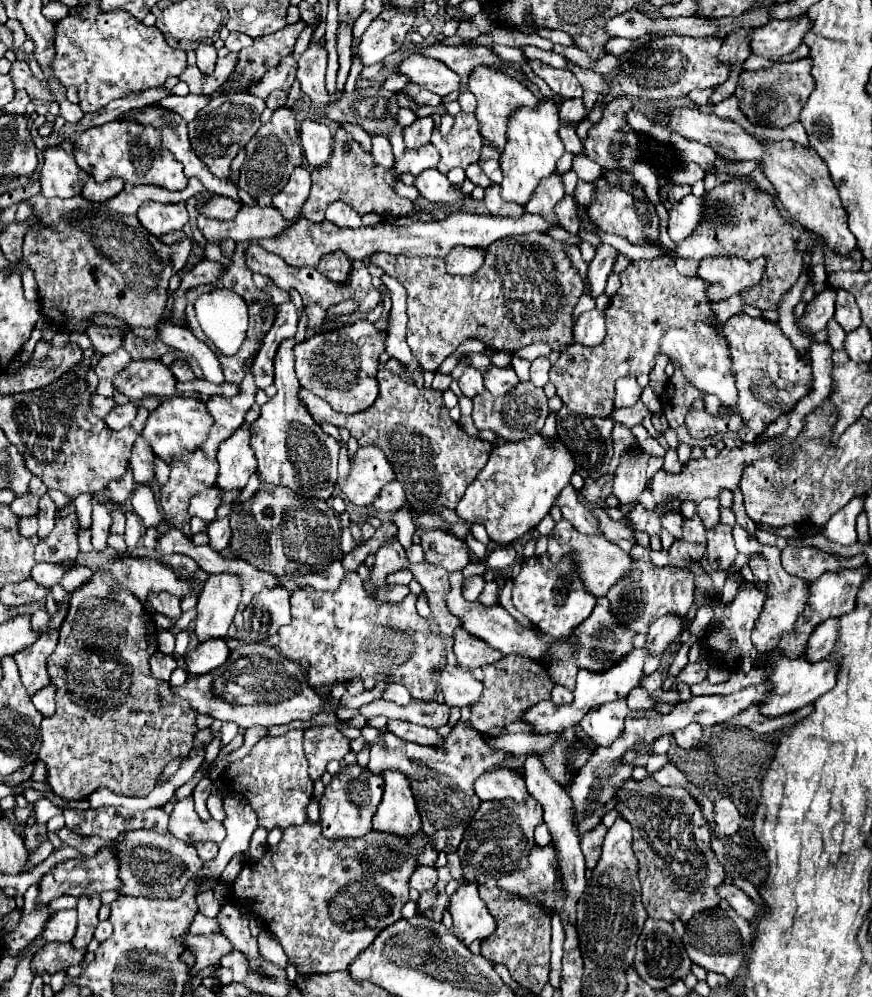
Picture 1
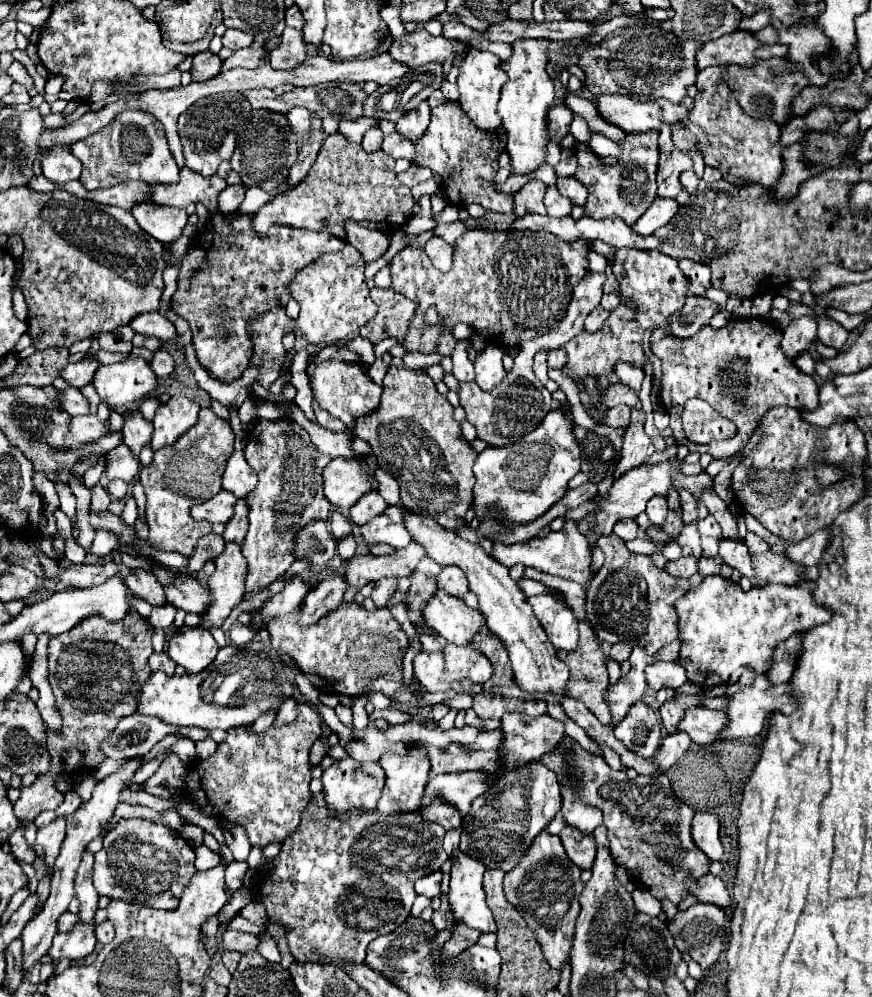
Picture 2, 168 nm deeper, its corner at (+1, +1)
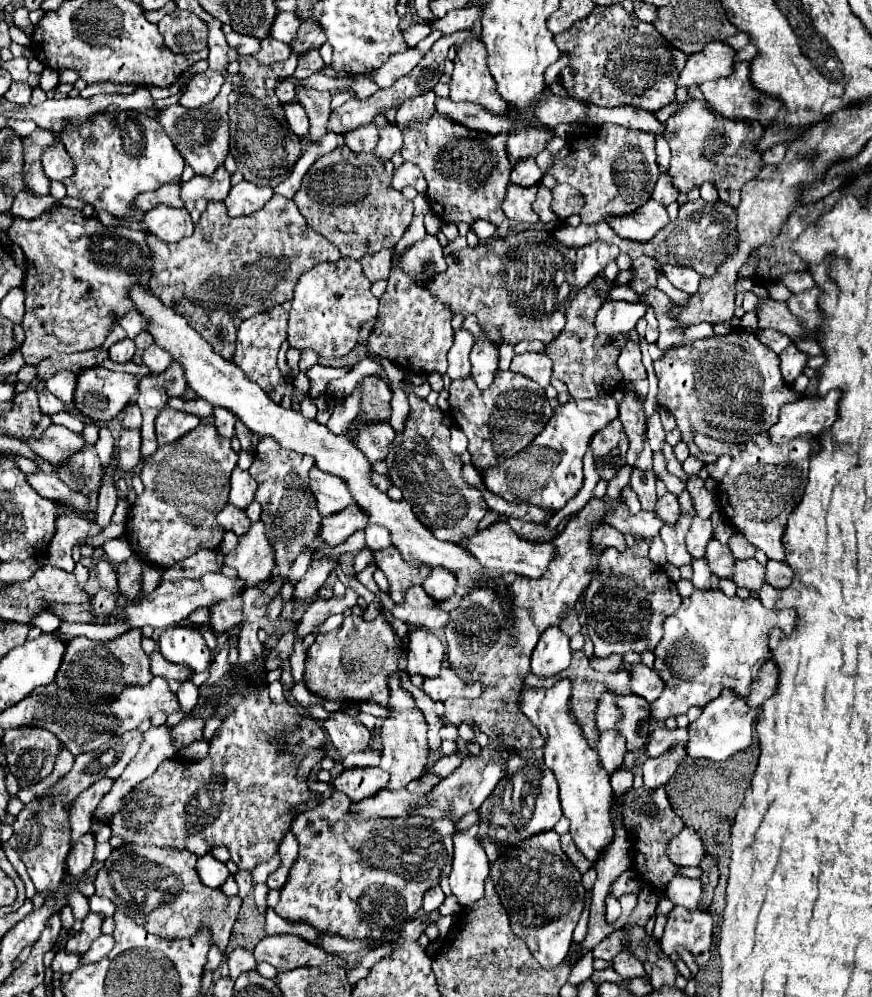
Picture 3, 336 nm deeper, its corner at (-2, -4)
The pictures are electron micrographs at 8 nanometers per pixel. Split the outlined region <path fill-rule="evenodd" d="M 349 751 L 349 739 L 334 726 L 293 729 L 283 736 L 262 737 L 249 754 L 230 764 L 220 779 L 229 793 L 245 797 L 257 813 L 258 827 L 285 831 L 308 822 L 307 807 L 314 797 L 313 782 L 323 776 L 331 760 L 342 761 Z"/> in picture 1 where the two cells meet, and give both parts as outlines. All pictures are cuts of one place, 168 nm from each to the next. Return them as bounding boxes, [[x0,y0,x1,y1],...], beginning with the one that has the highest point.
[[303,726,350,780],[220,729,314,831]]

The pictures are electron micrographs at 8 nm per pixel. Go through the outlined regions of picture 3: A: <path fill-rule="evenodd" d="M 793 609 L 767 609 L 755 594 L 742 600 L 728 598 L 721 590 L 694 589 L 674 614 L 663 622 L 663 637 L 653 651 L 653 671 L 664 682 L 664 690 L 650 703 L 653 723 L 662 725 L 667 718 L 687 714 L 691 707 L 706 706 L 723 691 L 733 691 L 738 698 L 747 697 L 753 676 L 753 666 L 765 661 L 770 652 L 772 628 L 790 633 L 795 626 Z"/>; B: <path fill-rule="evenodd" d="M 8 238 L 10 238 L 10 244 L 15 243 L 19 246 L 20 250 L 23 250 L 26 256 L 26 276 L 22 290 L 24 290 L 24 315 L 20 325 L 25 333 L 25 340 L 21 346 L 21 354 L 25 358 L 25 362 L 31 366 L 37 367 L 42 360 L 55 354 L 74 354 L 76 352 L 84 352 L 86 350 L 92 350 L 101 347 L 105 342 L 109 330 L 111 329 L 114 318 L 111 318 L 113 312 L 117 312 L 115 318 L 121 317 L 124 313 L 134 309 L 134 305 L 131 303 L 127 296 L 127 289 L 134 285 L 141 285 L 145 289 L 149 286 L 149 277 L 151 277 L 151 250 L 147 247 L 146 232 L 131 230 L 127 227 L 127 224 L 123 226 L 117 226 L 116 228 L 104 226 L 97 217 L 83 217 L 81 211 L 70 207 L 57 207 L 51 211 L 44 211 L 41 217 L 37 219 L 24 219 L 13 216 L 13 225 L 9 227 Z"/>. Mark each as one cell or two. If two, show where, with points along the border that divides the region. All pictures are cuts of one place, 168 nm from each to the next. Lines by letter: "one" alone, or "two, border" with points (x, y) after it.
A: one
B: one

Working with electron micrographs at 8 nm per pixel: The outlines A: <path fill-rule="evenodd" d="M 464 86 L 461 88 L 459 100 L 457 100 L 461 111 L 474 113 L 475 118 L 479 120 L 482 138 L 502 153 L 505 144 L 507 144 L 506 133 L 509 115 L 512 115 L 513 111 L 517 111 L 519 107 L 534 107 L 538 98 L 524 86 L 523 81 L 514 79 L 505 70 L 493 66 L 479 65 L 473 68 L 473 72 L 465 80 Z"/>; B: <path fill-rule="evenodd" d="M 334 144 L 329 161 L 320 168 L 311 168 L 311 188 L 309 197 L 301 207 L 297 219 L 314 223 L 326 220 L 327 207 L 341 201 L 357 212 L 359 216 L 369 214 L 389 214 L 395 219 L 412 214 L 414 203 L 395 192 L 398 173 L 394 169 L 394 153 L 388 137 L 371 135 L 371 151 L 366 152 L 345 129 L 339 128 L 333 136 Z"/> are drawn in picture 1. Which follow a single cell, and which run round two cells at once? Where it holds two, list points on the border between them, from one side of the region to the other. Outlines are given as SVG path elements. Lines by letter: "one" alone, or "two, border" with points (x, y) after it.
A: two, border (464, 87), (472, 93), (476, 100), (474, 112)
B: two, border (370, 152), (375, 163), (385, 168), (393, 169)

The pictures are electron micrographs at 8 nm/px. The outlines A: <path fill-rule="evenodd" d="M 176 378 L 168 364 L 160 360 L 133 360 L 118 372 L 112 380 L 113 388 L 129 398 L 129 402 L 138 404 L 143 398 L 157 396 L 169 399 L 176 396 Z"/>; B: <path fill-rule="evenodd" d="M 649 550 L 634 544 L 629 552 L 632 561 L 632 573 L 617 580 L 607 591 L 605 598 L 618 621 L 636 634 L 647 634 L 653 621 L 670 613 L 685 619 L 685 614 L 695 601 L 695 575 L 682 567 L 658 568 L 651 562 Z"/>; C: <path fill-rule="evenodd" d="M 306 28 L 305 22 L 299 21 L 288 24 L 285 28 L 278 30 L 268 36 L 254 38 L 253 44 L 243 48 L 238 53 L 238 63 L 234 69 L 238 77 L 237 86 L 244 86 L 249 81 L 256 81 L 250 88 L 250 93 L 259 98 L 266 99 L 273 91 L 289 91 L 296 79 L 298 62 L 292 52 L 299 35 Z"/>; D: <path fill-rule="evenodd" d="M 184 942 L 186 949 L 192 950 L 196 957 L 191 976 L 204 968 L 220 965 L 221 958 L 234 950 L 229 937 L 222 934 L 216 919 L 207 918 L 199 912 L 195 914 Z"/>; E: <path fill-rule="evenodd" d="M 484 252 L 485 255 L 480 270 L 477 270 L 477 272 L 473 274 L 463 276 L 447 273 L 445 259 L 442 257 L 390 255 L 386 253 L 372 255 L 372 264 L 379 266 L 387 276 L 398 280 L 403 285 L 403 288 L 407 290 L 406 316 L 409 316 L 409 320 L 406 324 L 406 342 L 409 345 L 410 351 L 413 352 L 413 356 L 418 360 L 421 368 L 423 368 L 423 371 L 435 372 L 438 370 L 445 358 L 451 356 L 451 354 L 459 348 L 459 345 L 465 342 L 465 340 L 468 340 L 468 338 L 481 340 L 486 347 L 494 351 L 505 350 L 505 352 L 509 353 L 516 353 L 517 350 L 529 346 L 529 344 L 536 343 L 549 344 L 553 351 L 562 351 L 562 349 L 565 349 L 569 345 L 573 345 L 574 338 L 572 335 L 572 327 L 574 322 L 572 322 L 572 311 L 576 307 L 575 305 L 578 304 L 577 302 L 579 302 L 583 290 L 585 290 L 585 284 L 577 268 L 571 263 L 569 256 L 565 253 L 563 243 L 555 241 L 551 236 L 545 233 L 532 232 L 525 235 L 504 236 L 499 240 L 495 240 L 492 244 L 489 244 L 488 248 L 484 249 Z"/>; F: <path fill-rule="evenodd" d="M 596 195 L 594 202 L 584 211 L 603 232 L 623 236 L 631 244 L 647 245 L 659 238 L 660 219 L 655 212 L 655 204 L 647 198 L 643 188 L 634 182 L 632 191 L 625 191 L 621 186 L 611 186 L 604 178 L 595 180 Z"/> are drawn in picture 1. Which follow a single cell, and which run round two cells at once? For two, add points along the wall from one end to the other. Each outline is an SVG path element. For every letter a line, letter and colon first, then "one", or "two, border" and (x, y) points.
A: one
B: one
C: two, border (291, 53), (288, 53), (256, 81)
D: two, border (220, 931), (204, 935), (188, 933)
E: one
F: one

